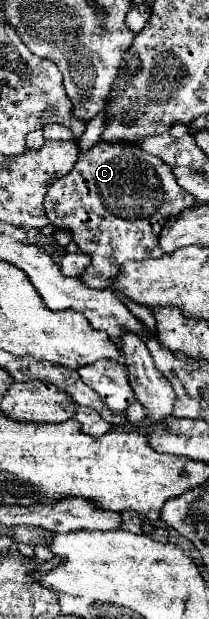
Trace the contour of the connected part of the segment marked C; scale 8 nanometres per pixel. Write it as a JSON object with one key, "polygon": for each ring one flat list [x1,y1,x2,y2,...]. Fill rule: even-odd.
{"polygon":[[97,142,79,156,65,178,49,186,45,196,45,210,51,224,69,230,81,252,91,256,91,266,81,280,97,290,113,286,125,260,161,258,161,226,185,208,187,192,177,184,171,166,135,144]]}

